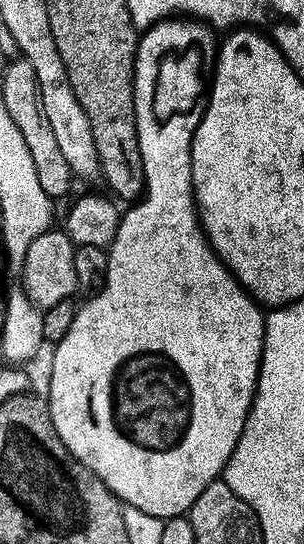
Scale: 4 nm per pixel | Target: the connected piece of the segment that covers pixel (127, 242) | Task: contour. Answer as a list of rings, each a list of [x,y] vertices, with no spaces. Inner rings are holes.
[[[166,18],[158,24],[144,29],[137,42],[137,57],[133,67],[133,93],[135,94],[135,118],[139,134],[139,169],[144,176],[143,198],[121,212],[121,221],[113,243],[108,245],[109,265],[107,278],[101,291],[88,297],[77,309],[71,330],[56,341],[53,352],[53,365],[49,368],[49,392],[47,399],[51,410],[51,422],[59,430],[63,446],[83,466],[87,466],[99,477],[121,501],[122,505],[138,507],[146,514],[167,521],[175,516],[185,516],[189,508],[224,473],[227,462],[245,429],[249,407],[257,393],[257,375],[261,369],[261,351],[265,341],[265,318],[256,300],[242,288],[232,272],[225,267],[217,253],[209,245],[205,230],[197,215],[197,205],[193,198],[193,175],[191,174],[191,146],[193,132],[205,113],[205,103],[209,101],[209,89],[218,41],[213,41],[214,29],[208,23],[196,18]]]

